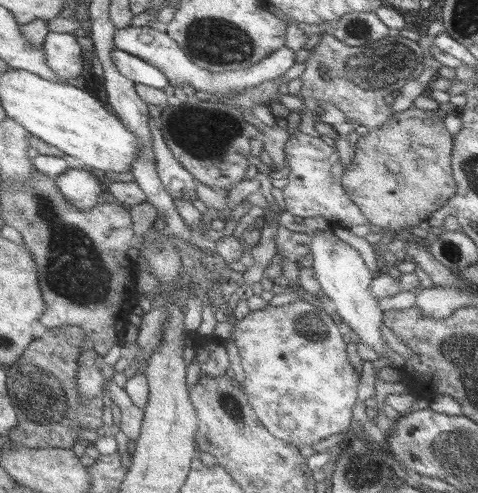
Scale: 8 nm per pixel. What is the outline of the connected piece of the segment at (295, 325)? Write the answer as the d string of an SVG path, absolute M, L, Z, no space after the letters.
M308 300L294 304L270 304L265 309L252 311L236 326L237 346L246 372L245 391L259 419L277 437L306 446L322 442L334 434L351 432L354 410L360 403L362 375L354 368L348 342L340 323L334 321L332 310L314 306Z

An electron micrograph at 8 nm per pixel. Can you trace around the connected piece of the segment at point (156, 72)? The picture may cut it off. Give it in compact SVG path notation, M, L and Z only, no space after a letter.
M117 49L114 58L118 68L124 75L140 84L147 84L154 88L168 88L171 85L170 77L156 65L134 53Z

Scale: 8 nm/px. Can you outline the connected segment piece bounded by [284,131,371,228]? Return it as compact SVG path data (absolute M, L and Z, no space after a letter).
M298 132L286 145L286 158L290 165L291 174L289 184L284 189L287 211L301 218L316 217L334 222L335 226L350 228L360 224L371 224L370 219L353 202L349 192L344 188L345 165L342 163L341 154L334 146L324 142L322 138Z

